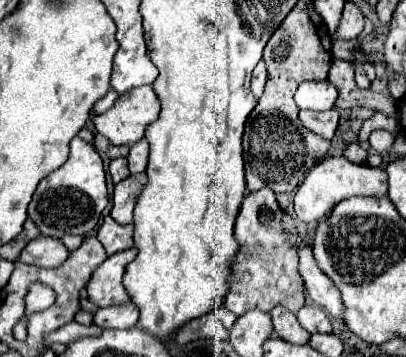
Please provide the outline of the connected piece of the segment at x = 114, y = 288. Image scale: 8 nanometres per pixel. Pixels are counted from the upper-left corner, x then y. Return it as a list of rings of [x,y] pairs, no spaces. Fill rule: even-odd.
[[[129,248],[125,252],[117,252],[109,256],[91,276],[87,284],[89,300],[99,308],[123,304],[129,300],[129,294],[123,286],[123,274],[127,264],[137,256],[137,248]]]

